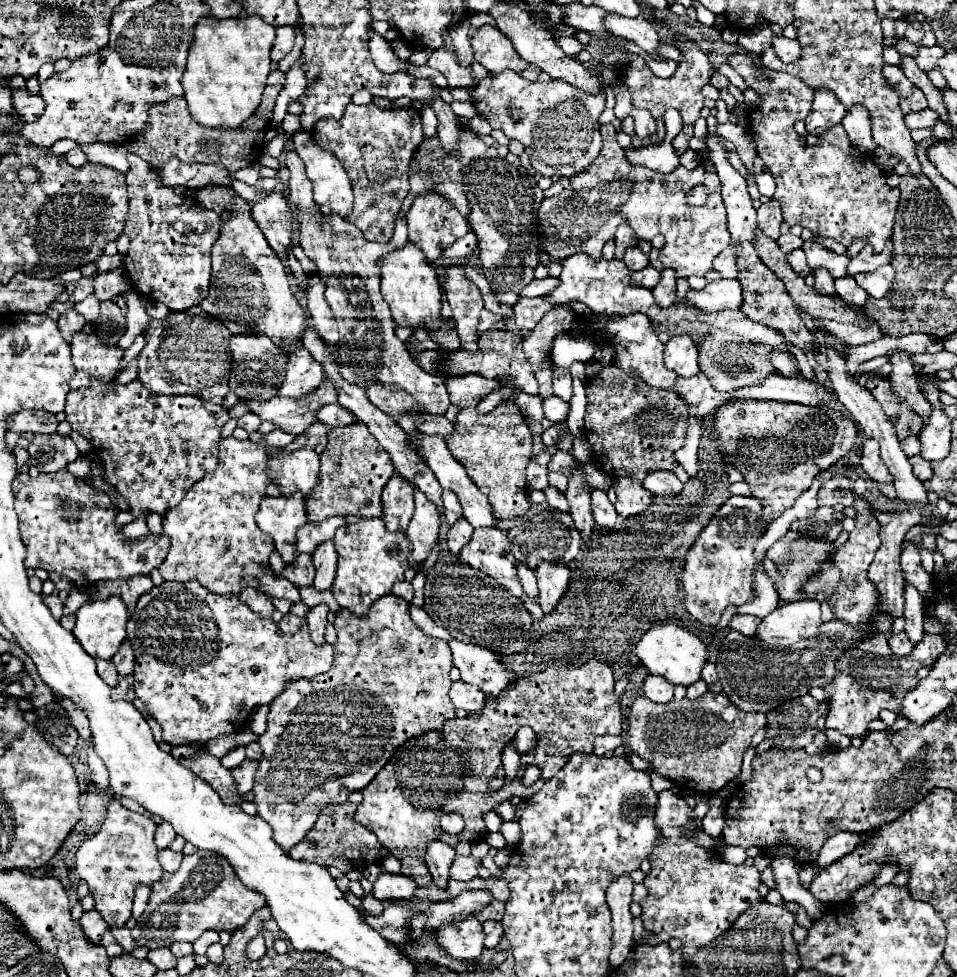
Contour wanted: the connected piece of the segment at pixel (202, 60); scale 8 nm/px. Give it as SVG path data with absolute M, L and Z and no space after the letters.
M260 16L246 18L200 18L194 28L194 40L188 50L188 64L182 76L184 98L192 118L208 128L238 128L248 120L260 104L266 78L270 72L270 50L274 42L274 26L266 24Z

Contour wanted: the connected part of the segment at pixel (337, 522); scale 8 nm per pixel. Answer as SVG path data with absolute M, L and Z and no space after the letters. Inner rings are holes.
M328 518L322 522L308 522L304 524L304 528L300 528L300 532L296 532L296 548L298 552L306 552L310 554L316 544L324 542L324 540L332 540L336 528L344 526L346 518Z

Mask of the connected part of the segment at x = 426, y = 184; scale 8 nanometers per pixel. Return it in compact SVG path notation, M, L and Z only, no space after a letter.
M434 136L434 138L426 138L418 150L414 152L416 162L418 162L418 168L414 168L414 172L410 174L410 192L406 196L406 200L402 202L402 206L410 208L412 204L412 198L416 194L424 194L424 192L440 192L444 194L452 204L456 204L456 208L460 212L464 212L464 216L468 216L468 200L464 198L464 192L462 192L462 168L464 166L458 166L458 150L456 152L444 152L444 148L440 148L440 140Z

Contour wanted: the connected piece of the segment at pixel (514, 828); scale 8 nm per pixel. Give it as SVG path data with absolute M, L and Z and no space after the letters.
M504 822L504 824L500 826L500 834L504 836L508 848L516 846L516 844L520 842L520 838L522 838L522 832L520 832L518 822Z

